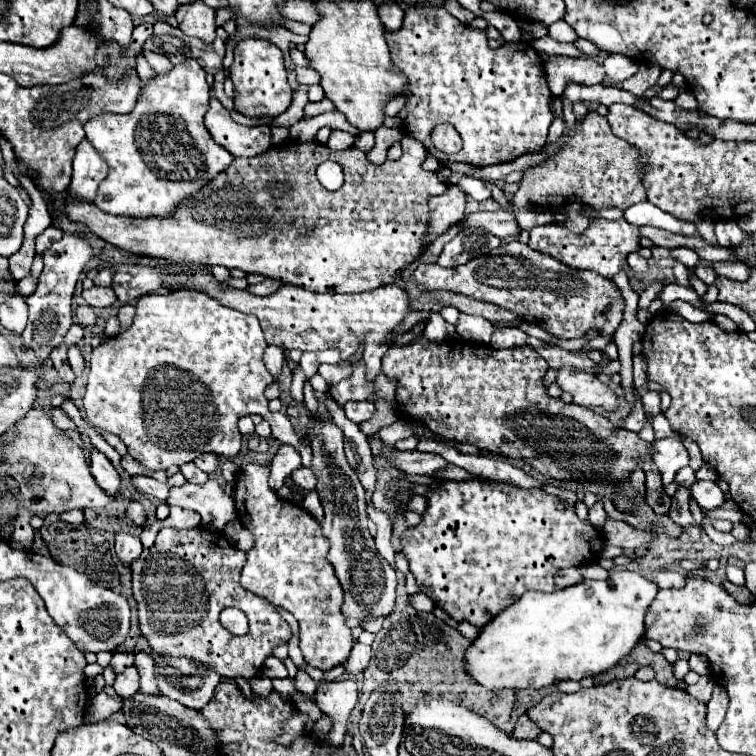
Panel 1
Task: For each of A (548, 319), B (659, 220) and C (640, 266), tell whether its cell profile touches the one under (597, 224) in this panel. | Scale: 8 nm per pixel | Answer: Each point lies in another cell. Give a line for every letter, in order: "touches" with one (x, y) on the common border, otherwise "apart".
A: touches (566, 263)
B: touches (629, 223)
C: touches (627, 256)

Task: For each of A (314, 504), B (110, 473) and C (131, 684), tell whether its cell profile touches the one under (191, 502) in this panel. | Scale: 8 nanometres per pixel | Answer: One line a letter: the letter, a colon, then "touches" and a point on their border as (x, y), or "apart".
A: apart
B: apart
C: apart

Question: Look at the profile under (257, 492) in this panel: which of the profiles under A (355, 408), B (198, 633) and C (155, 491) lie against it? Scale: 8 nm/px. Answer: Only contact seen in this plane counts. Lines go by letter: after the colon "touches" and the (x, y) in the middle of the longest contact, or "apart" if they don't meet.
A: apart
B: touches (248, 589)
C: apart

